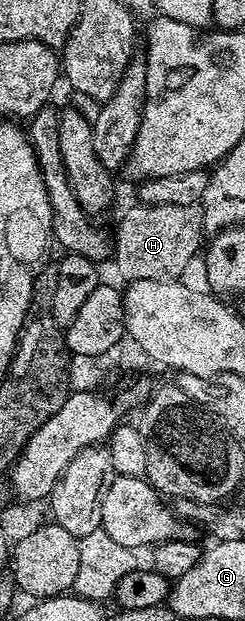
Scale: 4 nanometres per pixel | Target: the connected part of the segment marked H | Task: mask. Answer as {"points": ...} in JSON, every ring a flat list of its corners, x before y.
{"points":[[133,205,122,215,118,223,118,232,112,235,112,263,118,266,118,271,124,280,133,281,143,279,144,281,164,282,166,280,177,280,186,271,186,266,194,259,194,254,199,254,203,246,204,228,202,225,202,212,197,206,188,205]]}

